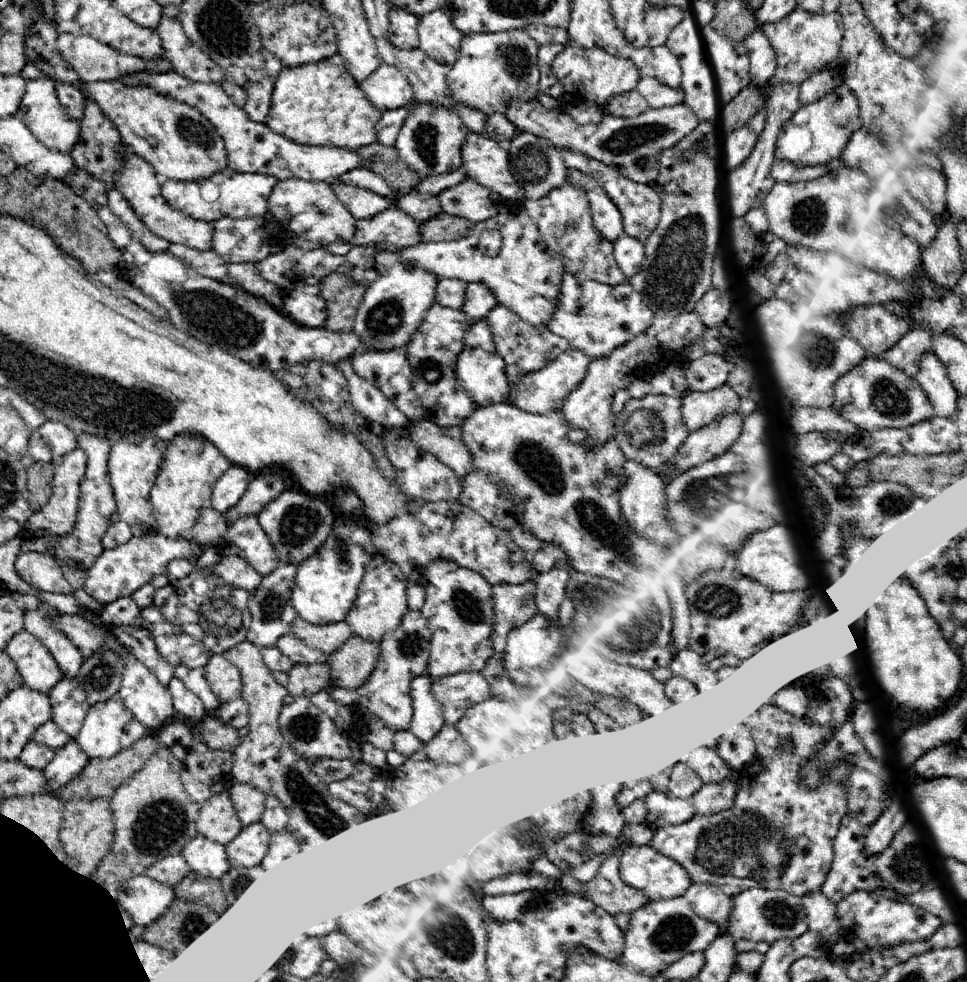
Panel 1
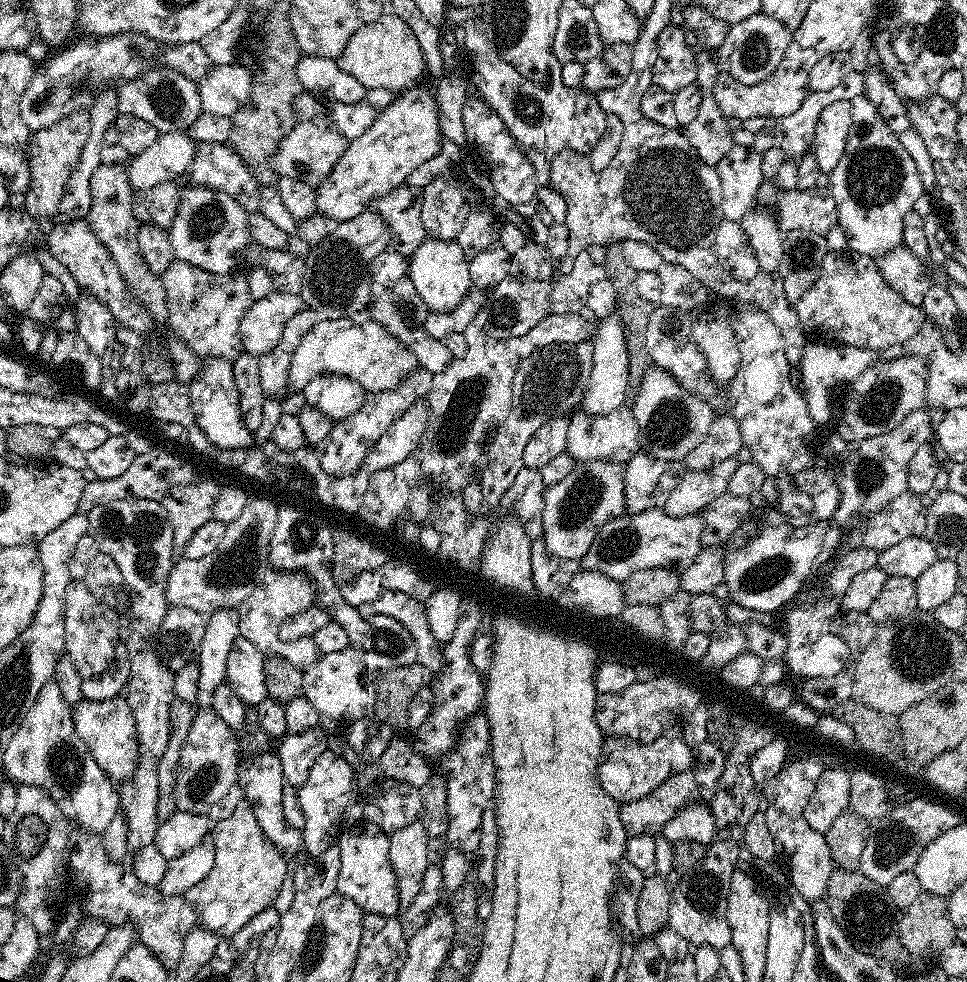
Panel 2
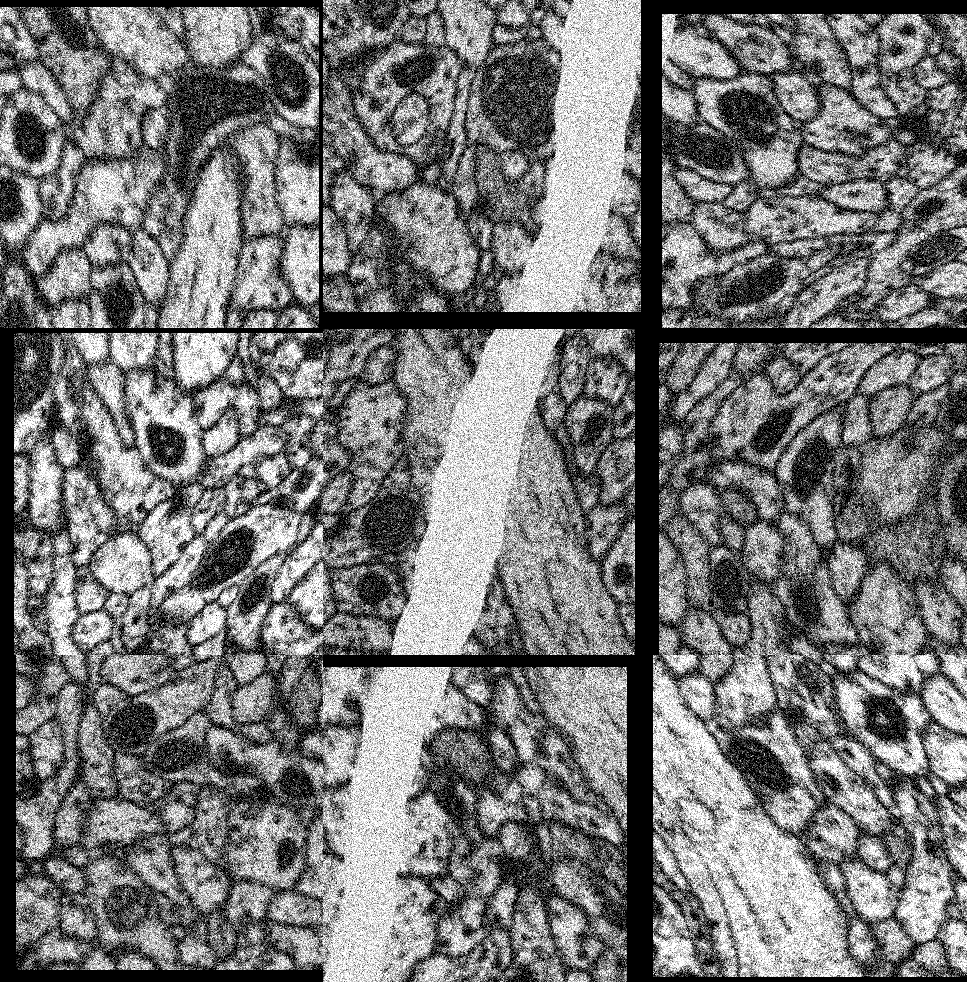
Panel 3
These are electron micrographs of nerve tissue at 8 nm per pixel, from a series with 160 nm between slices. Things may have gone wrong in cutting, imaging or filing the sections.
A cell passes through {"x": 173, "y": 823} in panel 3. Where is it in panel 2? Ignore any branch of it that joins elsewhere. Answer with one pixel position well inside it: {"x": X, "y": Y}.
{"x": 113, "y": 682}

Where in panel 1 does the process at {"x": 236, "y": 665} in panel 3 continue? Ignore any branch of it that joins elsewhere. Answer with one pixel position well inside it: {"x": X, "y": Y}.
{"x": 484, "y": 161}

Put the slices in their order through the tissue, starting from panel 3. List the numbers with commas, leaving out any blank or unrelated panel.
3, 2, 1

